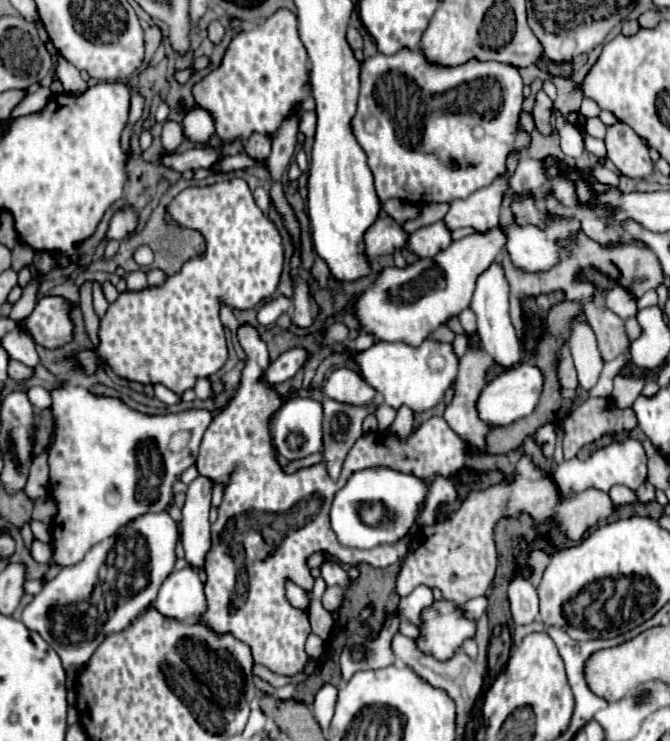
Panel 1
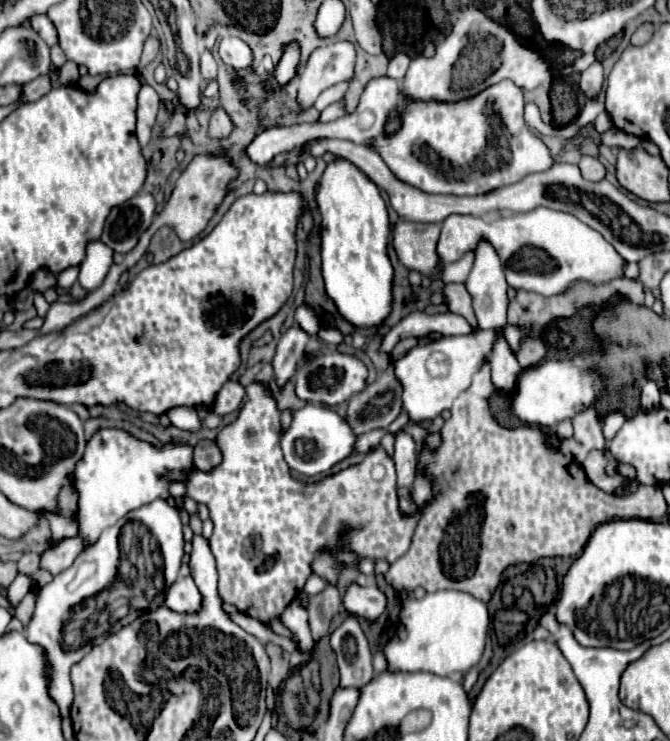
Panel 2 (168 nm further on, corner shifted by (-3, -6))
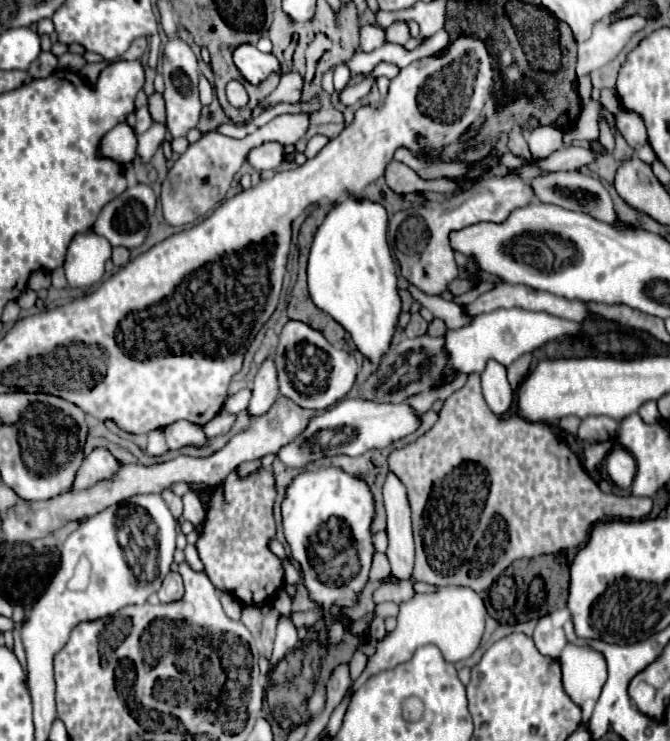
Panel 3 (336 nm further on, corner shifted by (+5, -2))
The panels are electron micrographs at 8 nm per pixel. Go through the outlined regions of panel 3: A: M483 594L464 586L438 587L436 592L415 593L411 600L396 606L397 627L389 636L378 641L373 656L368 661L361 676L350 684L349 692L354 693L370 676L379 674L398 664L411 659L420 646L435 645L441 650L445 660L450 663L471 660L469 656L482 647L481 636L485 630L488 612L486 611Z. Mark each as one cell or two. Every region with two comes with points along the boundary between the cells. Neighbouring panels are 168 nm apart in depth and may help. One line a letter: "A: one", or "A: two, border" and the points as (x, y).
A: one

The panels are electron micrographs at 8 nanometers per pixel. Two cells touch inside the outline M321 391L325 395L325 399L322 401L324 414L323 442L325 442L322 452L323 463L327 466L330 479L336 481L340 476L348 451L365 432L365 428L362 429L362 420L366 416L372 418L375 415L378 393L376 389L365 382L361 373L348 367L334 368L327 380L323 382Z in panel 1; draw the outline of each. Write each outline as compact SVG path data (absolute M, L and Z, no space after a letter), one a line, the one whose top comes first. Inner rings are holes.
M348 367L334 368L323 382L321 391L331 400L354 406L370 404L378 397L376 389L365 382L361 373Z
M325 397L324 401L322 401L322 405L324 414L323 442L325 442L322 452L324 458L323 463L327 466L330 479L336 481L340 476L340 471L344 459L346 459L346 455L348 455L348 451L350 451L350 448L352 448L356 440L365 432L365 428L362 429L362 420L364 420L366 416L370 416L370 418L374 417L377 410L377 401L375 400L364 406L354 406L353 404L337 402Z

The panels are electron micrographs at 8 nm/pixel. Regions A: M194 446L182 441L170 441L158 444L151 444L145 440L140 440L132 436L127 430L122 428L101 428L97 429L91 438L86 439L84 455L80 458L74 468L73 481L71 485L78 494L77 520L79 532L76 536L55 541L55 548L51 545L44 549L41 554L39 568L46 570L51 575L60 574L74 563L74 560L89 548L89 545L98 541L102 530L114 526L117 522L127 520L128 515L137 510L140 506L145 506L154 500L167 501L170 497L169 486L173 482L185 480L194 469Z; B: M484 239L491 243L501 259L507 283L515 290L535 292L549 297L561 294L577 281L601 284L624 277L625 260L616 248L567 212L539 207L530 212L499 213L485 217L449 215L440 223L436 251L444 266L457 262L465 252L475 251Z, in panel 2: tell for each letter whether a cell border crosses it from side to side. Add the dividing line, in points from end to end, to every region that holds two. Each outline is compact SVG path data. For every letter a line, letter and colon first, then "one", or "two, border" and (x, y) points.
A: one
B: one

